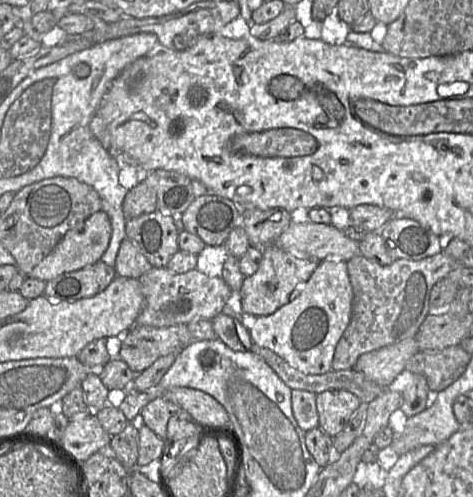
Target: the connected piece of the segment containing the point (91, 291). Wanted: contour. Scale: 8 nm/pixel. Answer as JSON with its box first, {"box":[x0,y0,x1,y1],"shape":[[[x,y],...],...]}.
{"box":[44,260,116,302],"shape":[[[99,260],[46,282],[44,296],[53,301],[67,302],[93,297],[102,292],[116,276],[114,267]]]}

